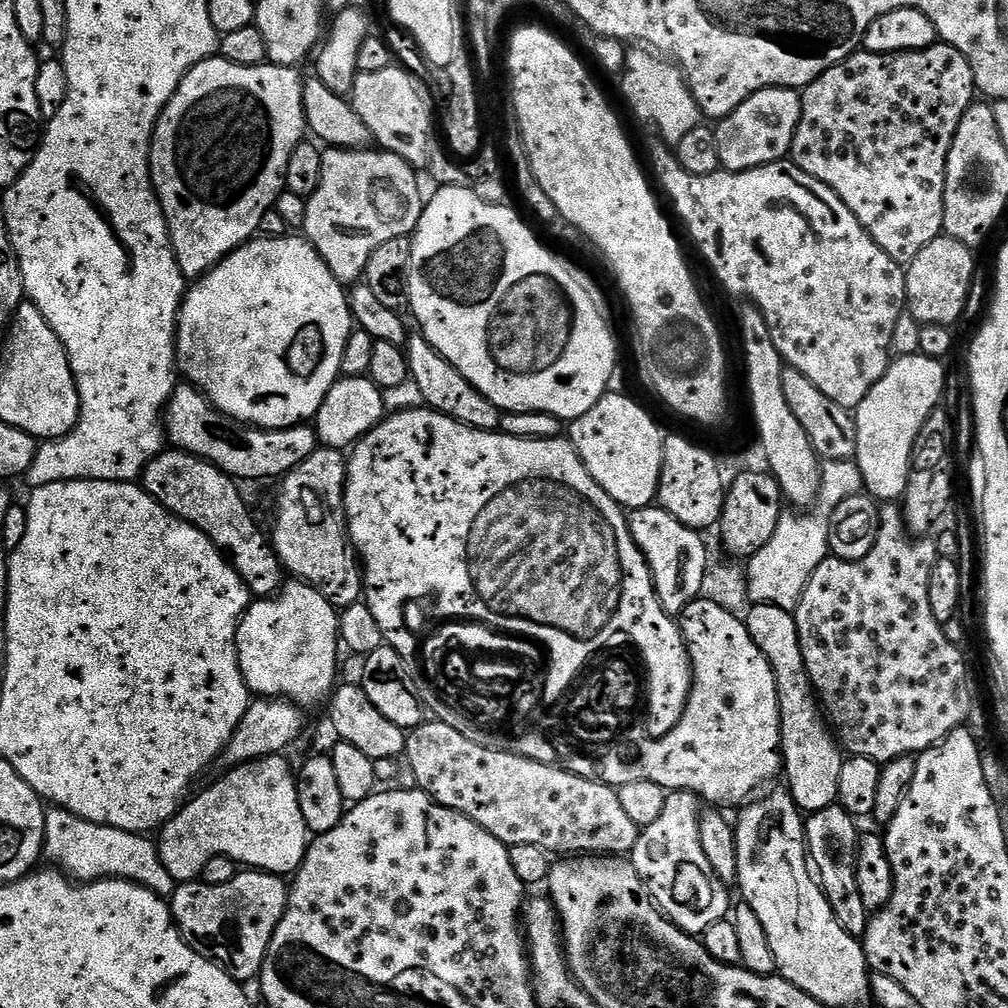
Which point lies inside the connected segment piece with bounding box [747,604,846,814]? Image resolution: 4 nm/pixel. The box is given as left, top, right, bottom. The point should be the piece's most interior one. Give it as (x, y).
(812, 759)

